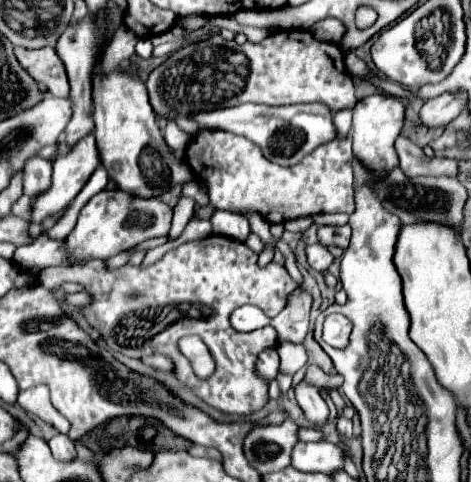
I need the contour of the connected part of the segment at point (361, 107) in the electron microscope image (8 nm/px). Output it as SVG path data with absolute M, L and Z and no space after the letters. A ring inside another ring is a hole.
M382 93L364 97L352 109L352 139L354 139L354 157L358 157L372 173L374 179L380 179L386 171L398 165L398 155L394 151L394 141L402 131L406 119L406 107L402 99Z

